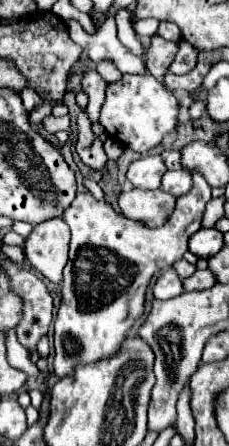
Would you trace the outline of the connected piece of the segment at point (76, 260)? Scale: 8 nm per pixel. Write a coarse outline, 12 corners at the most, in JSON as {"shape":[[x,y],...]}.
{"shape":[[211,186],[163,226],[77,194],[55,374],[109,360],[155,276],[187,252]]}

